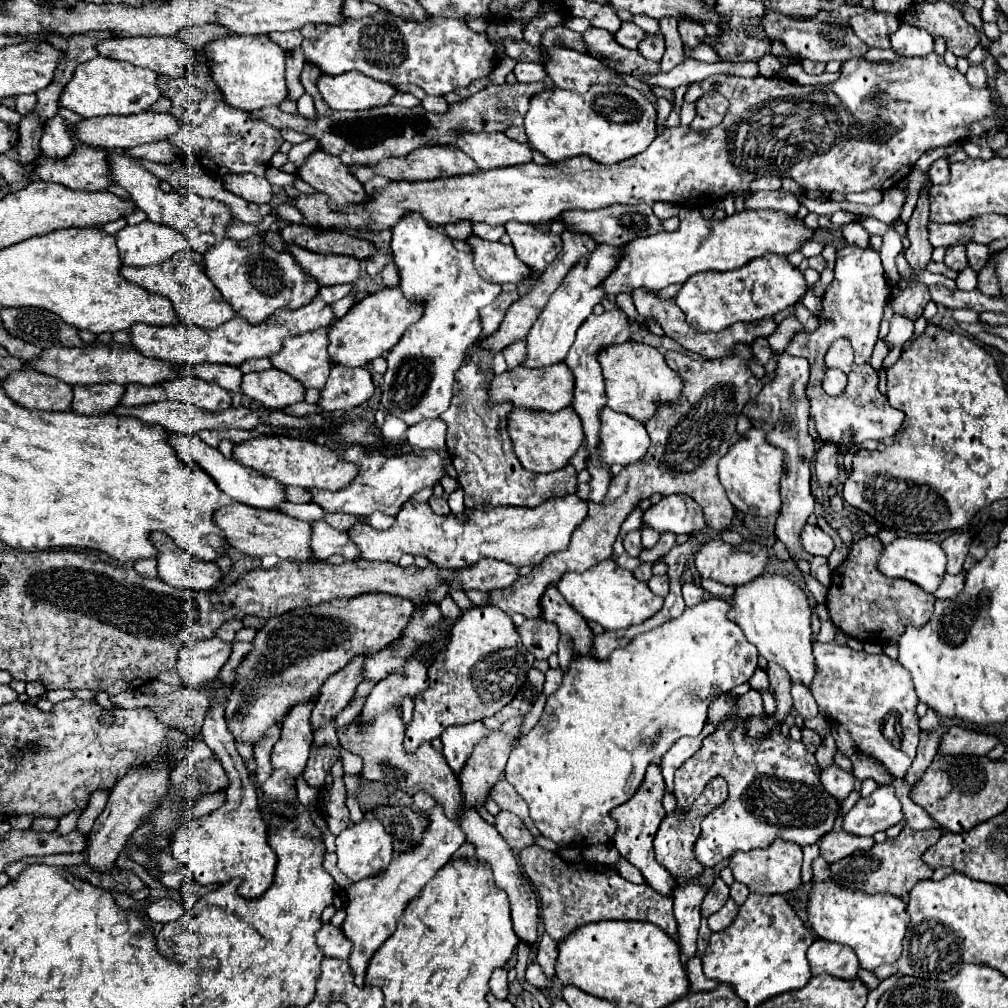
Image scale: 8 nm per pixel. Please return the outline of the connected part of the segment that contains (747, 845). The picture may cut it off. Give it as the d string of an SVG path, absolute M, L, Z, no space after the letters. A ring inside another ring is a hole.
M726 720L714 734L704 738L700 750L676 770L676 810L682 812L690 808L714 776L726 778L728 798L702 820L702 832L694 844L696 860L706 868L726 862L738 850L766 848L776 838L800 846L814 844L832 830L838 818L840 804L826 796L814 754L806 752L802 742L784 738L780 728L774 728L766 738L752 740L744 734L742 724Z

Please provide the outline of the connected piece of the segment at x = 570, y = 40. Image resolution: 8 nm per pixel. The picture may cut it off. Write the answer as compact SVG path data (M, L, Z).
M556 26L556 28L550 28L548 32L544 32L542 46L544 48L578 48L582 54L588 52L588 50L584 50L582 34L572 32L566 26Z

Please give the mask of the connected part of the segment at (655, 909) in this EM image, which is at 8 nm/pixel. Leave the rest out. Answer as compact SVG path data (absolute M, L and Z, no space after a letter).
M538 844L520 850L520 864L540 896L546 932L556 942L566 940L580 926L600 920L644 920L660 926L668 936L676 938L672 896L660 896L660 892L648 884L632 884L624 880L614 866L568 862L554 852L540 848Z

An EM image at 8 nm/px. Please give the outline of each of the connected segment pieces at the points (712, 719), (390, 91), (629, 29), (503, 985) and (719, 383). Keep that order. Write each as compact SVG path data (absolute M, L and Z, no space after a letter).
M726 692L722 696L718 696L710 706L708 706L708 724L714 724L716 728L720 726L720 720L724 720L724 716L728 716L728 712L732 712L732 704L736 704L738 696Z
M344 72L344 74L324 74L318 78L318 90L324 98L324 102L332 108L332 110L364 110L364 108L380 108L380 106L388 106L390 98L394 94L398 94L398 90L392 84L386 82L376 82L368 76L364 76L362 72Z
M622 22L620 30L614 34L614 38L624 48L638 48L640 40L644 38L644 30L638 28L634 22Z
M496 968L490 976L490 992L496 998L506 998L508 996L508 970L506 968Z
M736 344L732 352L716 360L694 360L684 352L666 350L666 362L684 378L684 390L678 402L662 404L652 420L646 422L646 430L652 438L652 446L644 460L626 466L616 480L612 480L608 498L602 504L590 502L588 516L572 534L572 542L566 550L546 556L528 576L518 578L510 588L490 592L490 604L502 608L508 614L520 612L528 618L540 616L540 598L544 590L558 582L564 572L584 572L604 558L612 556L612 544L618 536L620 524L634 510L634 506L650 498L652 494L686 494L704 510L706 524L724 532L730 530L734 508L716 476L718 460L728 452L730 438L736 432L736 420L748 400L756 398L764 382L752 376L750 362L754 360L750 344Z

